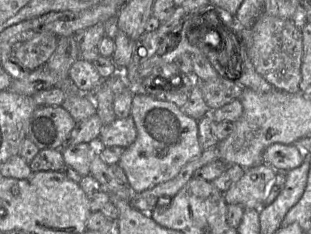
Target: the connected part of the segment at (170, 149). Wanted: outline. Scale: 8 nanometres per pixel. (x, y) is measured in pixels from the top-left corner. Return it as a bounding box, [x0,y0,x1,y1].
[118,93,203,193]

